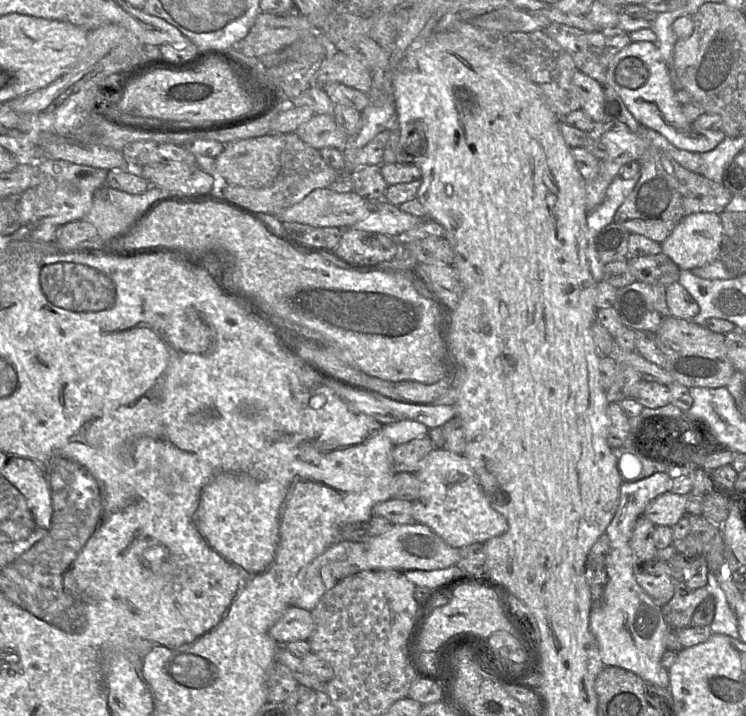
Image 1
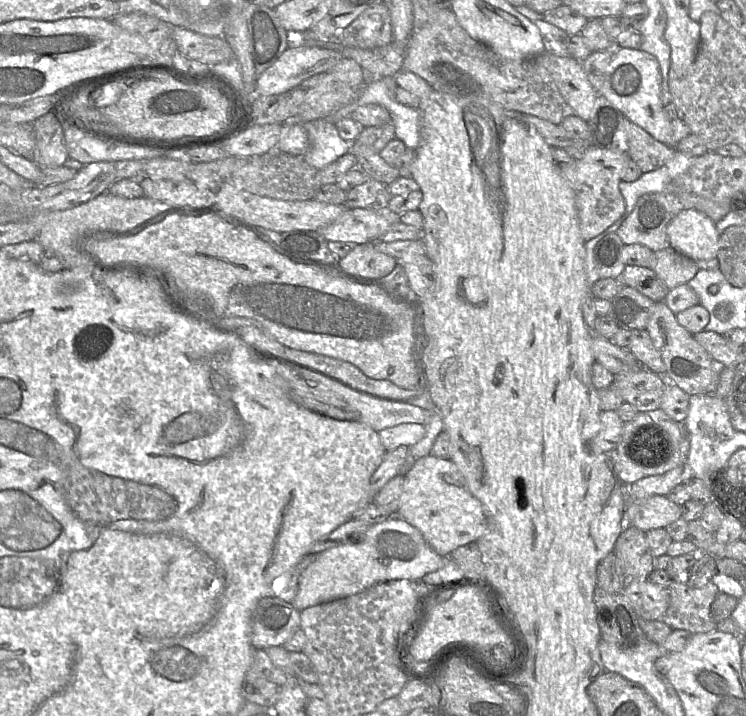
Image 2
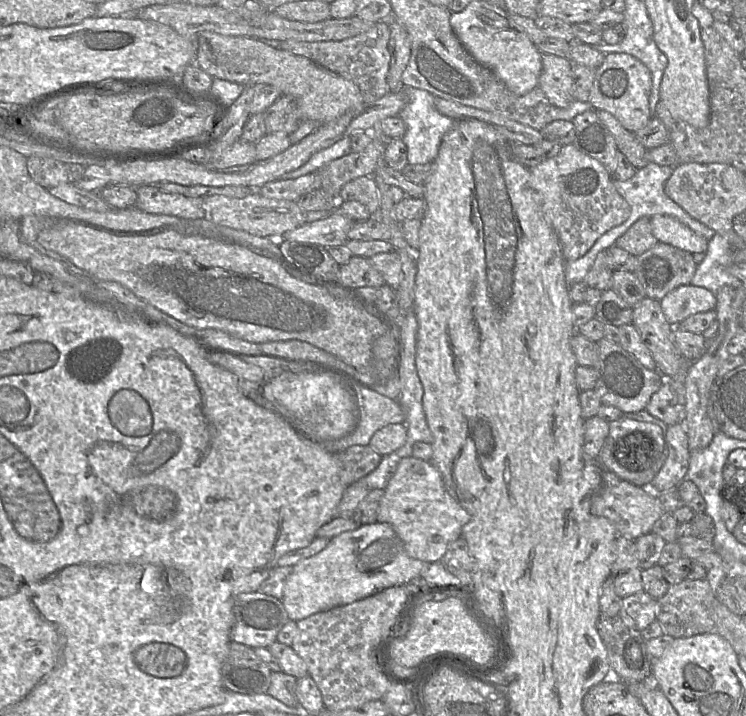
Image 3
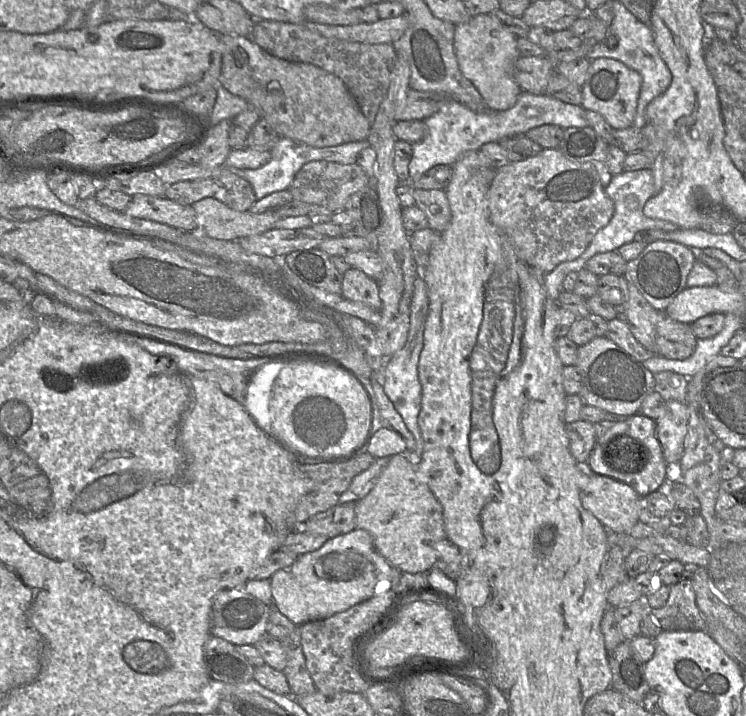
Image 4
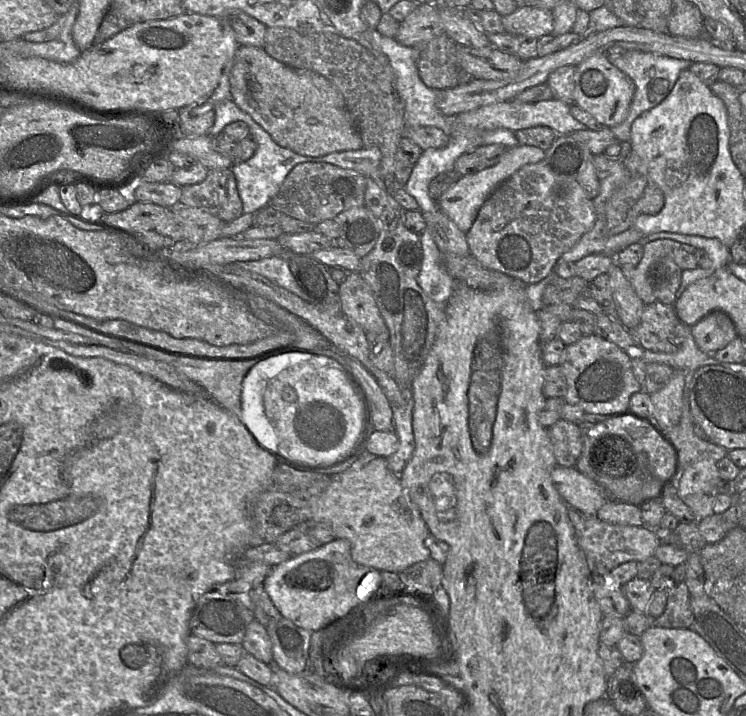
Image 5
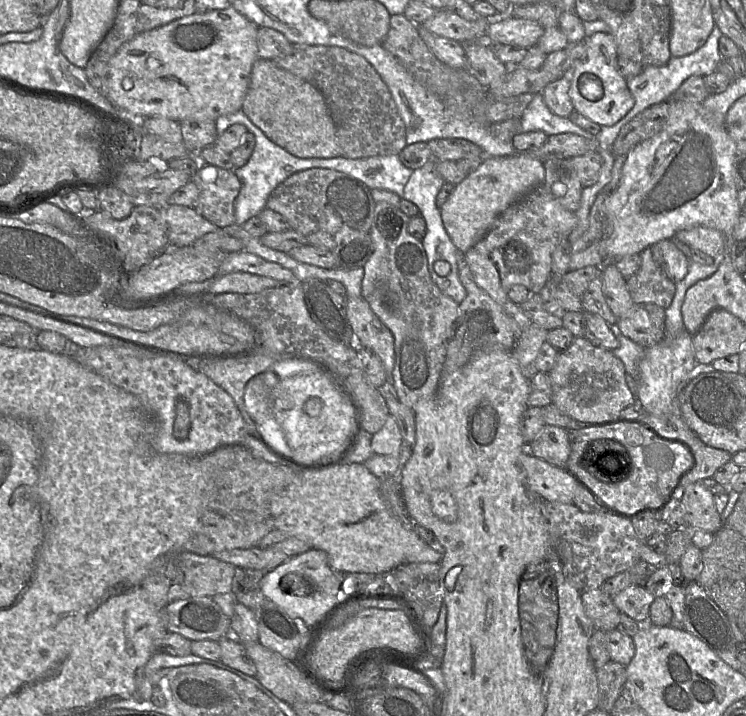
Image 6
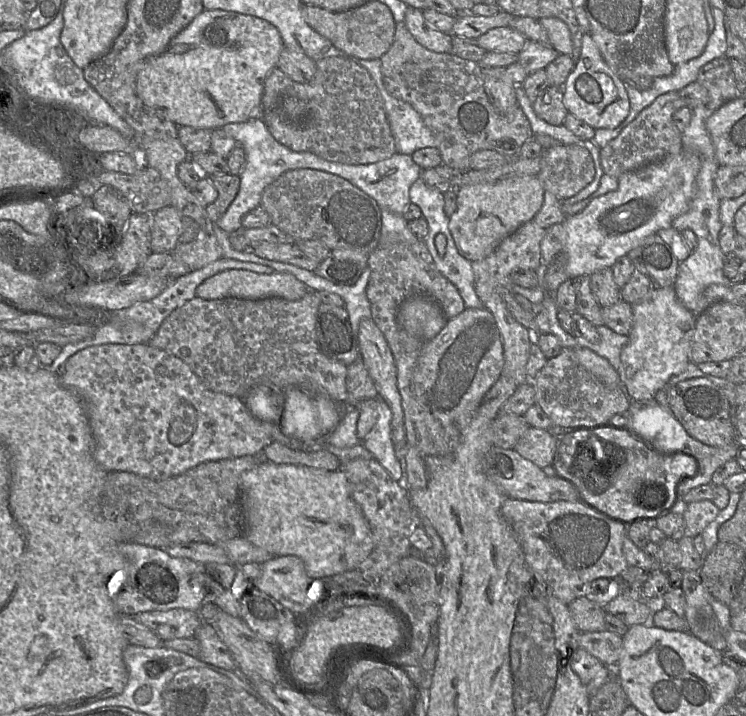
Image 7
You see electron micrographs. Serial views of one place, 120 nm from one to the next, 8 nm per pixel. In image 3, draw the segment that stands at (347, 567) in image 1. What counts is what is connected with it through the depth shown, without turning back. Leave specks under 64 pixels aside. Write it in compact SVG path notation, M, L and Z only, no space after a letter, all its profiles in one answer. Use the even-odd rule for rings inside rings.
M374 522L332 538L319 553L299 561L286 578L282 603L295 622L318 612L350 604L420 576L429 564L410 557L392 526Z

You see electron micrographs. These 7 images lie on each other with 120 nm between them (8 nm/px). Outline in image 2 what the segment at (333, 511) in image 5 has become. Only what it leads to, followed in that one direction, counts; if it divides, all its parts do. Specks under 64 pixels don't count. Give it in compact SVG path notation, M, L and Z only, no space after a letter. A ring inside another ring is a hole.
M432 455L416 460L404 475L397 515L416 527L441 556L448 556L461 545L476 542L487 530L483 506L468 491L459 469L449 458Z

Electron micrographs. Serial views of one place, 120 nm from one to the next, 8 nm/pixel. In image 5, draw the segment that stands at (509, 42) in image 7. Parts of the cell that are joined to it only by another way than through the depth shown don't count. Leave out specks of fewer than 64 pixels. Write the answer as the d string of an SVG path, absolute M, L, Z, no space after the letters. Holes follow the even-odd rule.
M521 7L503 16L505 33L540 39L553 31L552 11L538 7Z

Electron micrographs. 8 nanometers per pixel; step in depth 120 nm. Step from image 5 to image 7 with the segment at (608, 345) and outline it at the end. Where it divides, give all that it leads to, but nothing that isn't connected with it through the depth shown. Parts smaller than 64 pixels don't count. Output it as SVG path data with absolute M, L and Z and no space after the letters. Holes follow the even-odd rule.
M563 348L559 355L548 359L537 376L530 379L535 390L535 404L550 418L555 426L595 428L623 411L629 410L632 402L620 386L605 385L593 377L577 360L575 349Z

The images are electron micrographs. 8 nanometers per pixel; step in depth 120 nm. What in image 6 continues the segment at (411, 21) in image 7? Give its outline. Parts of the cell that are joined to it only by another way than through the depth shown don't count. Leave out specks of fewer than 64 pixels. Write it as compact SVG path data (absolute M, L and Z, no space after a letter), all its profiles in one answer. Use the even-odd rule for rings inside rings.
M421 24L417 29L421 39L440 61L455 69L467 69L467 57L461 42L436 35Z

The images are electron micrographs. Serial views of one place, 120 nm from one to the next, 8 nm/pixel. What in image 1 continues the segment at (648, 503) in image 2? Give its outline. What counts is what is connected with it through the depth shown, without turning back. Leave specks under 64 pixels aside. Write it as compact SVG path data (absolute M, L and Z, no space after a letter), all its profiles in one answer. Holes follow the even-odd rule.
M668 491L650 502L643 516L655 526L673 527L684 517L688 498Z

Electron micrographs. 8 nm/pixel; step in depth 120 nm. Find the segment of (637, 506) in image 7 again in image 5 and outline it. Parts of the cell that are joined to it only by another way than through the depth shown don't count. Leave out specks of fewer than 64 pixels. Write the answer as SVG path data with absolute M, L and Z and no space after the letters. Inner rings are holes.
M629 412L613 415L597 423L577 424L582 430L582 452L575 468L597 482L605 491L609 500L626 502L640 506L647 500L659 497L665 487L672 483L678 463L678 453L675 447L663 436L660 430L651 424L650 420L634 417ZM604 435L617 435L625 439L636 455L636 469L626 477L613 478L599 474L590 463L590 452L595 441Z

